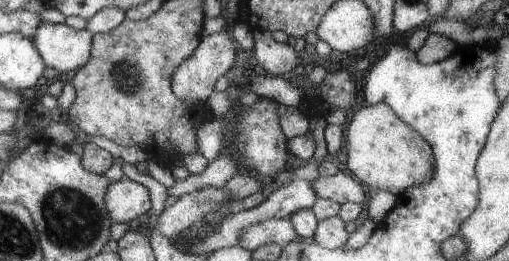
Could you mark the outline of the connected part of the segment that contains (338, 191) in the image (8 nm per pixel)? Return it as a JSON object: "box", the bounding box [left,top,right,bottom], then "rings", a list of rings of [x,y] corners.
{"box":[312,172,364,206],"rings":[[[338,172],[330,178],[316,178],[312,182],[312,188],[316,192],[318,198],[322,200],[332,200],[336,202],[338,206],[346,204],[346,202],[352,202],[352,204],[362,204],[364,200],[364,192],[362,192],[362,186],[358,182],[354,182],[350,176]]]}

